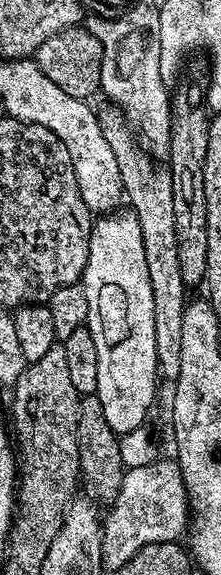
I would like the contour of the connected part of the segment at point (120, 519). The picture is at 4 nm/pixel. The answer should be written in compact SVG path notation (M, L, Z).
M156 460L145 467L133 467L124 472L120 491L110 502L111 514L103 521L104 542L132 537L135 549L158 541L179 541L189 529L187 488L179 470L179 462Z

